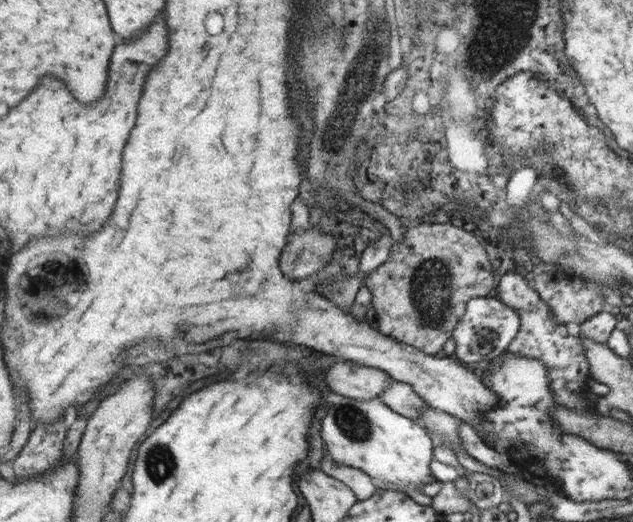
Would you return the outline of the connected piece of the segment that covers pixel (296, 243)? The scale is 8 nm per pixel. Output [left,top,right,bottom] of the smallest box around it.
[281,226,336,282]

